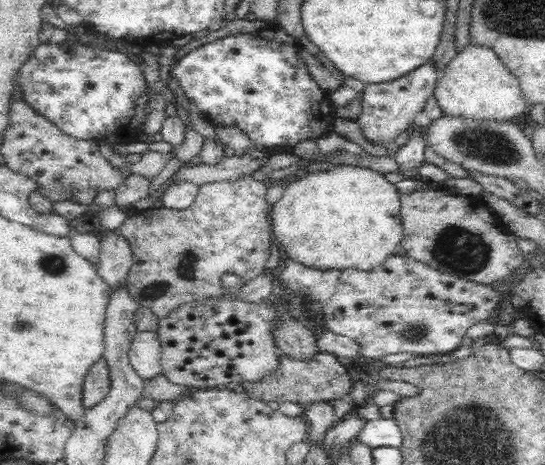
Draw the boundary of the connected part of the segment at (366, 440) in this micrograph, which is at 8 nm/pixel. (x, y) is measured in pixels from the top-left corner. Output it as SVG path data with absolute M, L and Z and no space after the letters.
M393 416L368 421L366 426L359 430L355 442L359 441L371 449L380 448L381 446L389 446L400 448L403 438L398 423Z

